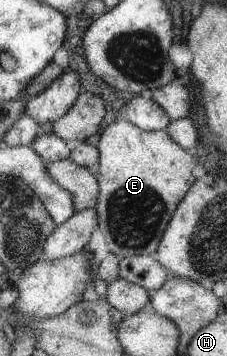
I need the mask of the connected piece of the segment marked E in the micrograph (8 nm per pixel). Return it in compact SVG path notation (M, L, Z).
M125 120L108 125L101 133L96 147L100 153L100 169L97 172L99 200L96 210L106 246L119 261L132 256L155 255L179 203L183 202L195 184L193 169L198 163L197 155L189 153L171 139L167 130L143 131Z

